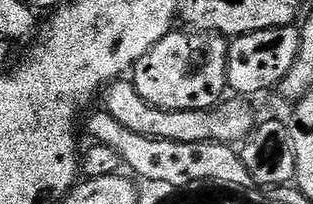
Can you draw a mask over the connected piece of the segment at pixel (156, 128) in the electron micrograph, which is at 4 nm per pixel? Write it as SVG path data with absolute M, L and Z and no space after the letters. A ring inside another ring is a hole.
M120 79L111 82L102 94L105 112L113 117L123 128L136 132L137 135L147 136L153 140L175 140L177 143L201 143L202 141L219 142L222 145L242 143L257 124L257 116L246 105L243 99L224 100L214 109L202 109L201 111L165 111L155 109L141 95L137 95L137 87L134 80Z

